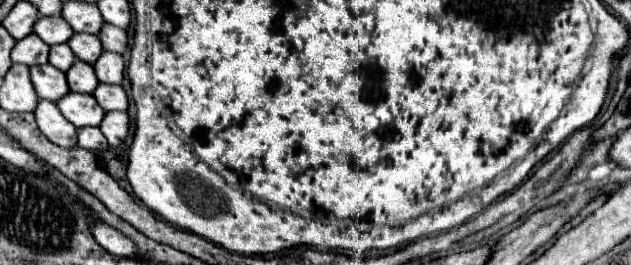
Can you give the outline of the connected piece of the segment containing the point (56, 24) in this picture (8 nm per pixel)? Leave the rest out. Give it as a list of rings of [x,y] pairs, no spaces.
[[[40,16],[34,24],[34,32],[48,44],[48,46],[54,46],[54,44],[62,44],[62,42],[68,42],[68,38],[72,36],[72,28],[70,24],[66,24],[66,20],[62,16]]]

